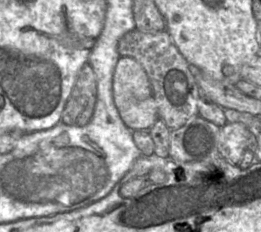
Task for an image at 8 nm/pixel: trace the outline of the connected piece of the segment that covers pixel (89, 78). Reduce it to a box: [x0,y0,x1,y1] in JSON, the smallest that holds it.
[61,63,97,127]

